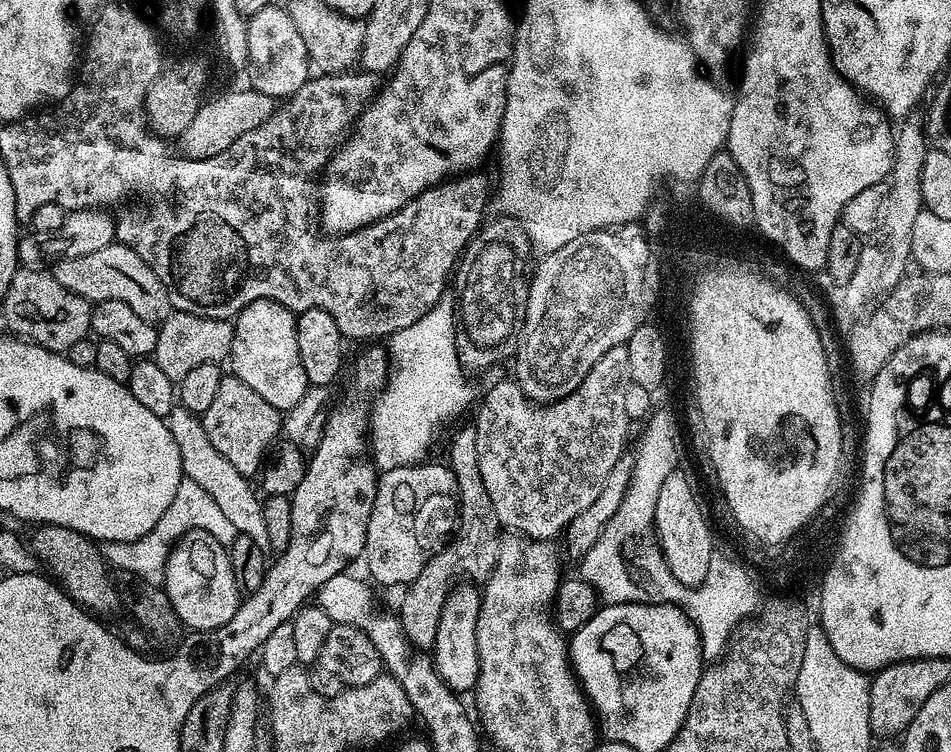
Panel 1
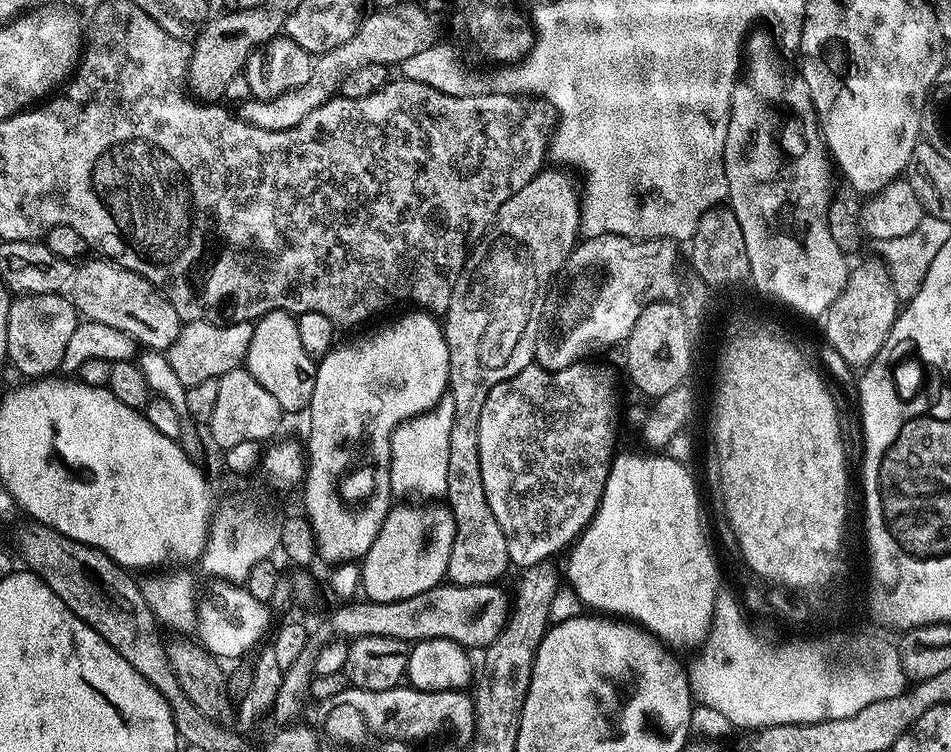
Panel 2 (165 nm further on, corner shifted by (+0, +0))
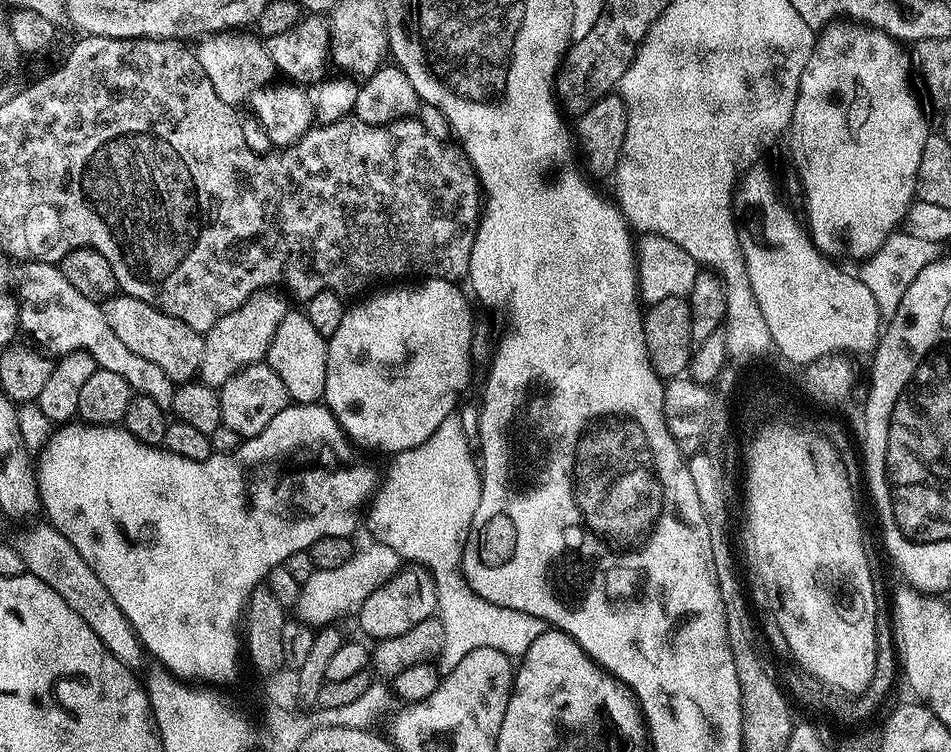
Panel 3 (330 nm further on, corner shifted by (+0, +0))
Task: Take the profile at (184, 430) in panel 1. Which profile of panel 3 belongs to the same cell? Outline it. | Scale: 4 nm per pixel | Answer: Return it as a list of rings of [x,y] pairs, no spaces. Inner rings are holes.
[[[56,266],[56,349],[53,355],[84,351],[95,358],[97,367],[111,370],[126,378],[135,393],[152,398],[158,406],[171,409],[176,385],[154,362],[141,358],[127,349],[118,339],[118,334],[111,330],[105,321],[103,307],[95,300],[86,298],[84,294],[71,286],[60,268]]]

